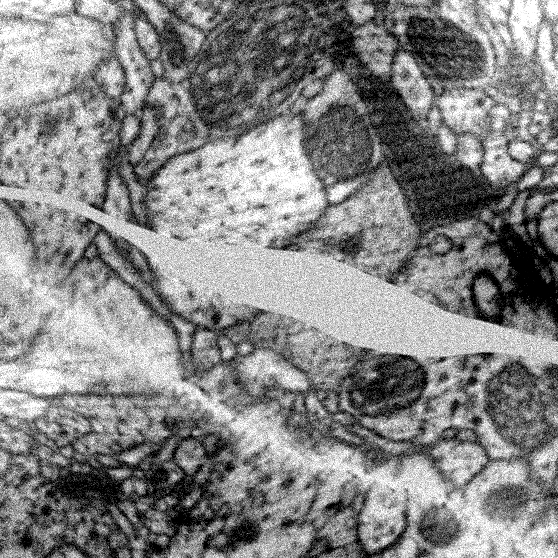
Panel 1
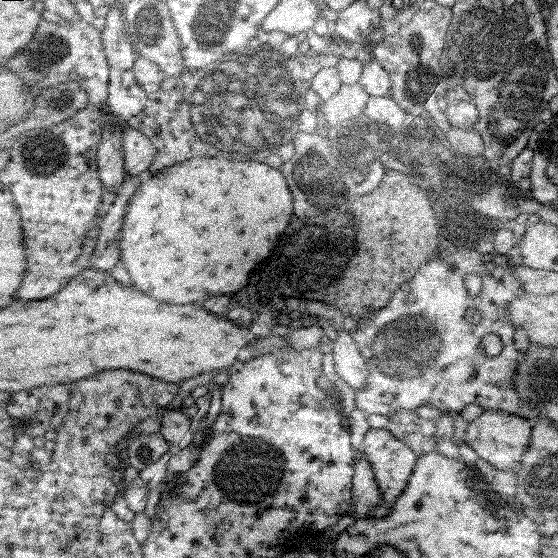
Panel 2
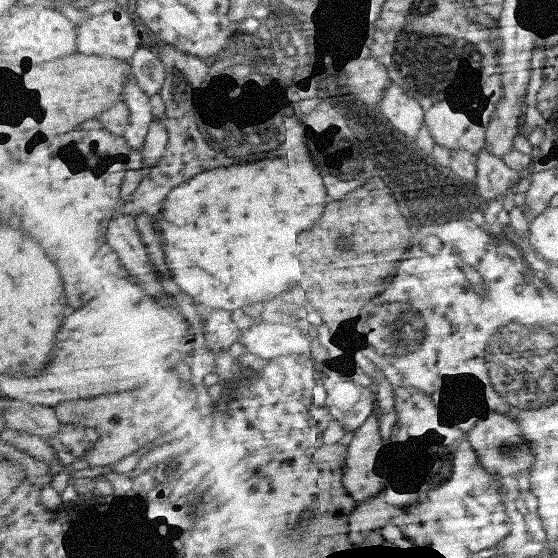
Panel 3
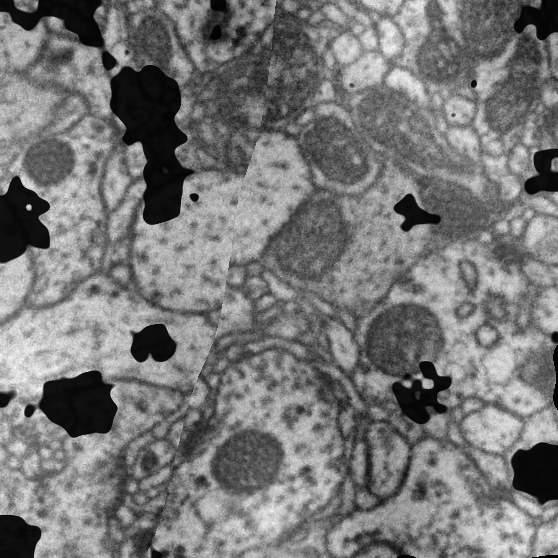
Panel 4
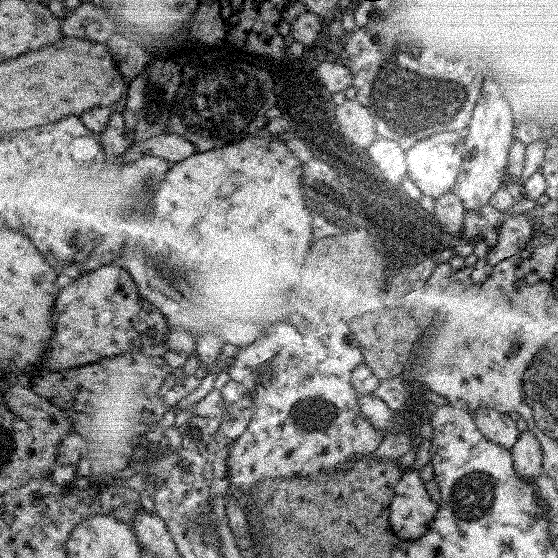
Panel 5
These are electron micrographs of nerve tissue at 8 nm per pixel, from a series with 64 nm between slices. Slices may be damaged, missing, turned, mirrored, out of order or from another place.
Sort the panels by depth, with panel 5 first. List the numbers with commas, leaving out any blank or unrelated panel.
5, 3, 1, 4, 2

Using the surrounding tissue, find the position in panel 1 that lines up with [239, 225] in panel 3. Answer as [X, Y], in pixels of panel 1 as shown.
[237, 197]

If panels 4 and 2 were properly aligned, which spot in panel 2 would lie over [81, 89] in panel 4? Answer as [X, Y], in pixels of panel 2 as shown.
[77, 81]

